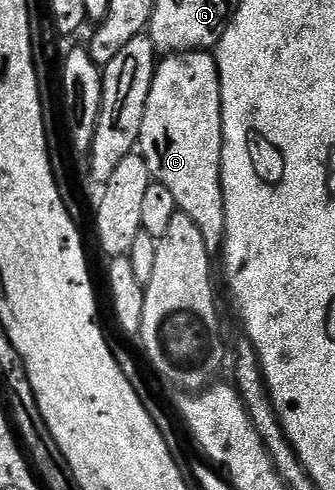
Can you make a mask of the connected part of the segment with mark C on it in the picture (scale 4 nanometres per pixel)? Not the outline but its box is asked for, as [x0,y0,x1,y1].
[139,50,227,252]

